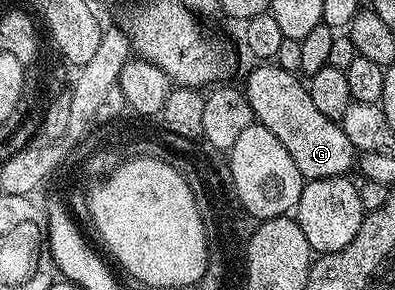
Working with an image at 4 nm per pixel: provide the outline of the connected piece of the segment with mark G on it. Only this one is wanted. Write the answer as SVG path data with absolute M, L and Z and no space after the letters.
M257 65L243 82L243 90L247 101L251 101L254 120L279 137L306 181L348 176L352 167L354 170L355 148L347 141L347 133L343 133L338 120L319 113L311 102L308 86L294 72L276 65Z

